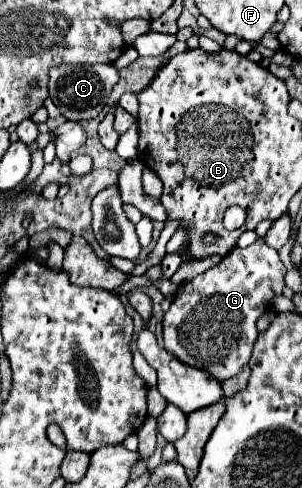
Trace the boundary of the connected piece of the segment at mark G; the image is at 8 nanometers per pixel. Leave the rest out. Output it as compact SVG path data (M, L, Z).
M263 239L245 249L237 247L219 265L179 287L163 317L165 349L189 367L209 371L217 381L235 377L249 363L253 343L259 335L255 321L283 293L285 273L277 251Z

